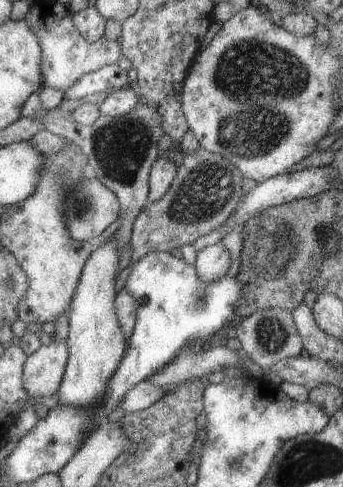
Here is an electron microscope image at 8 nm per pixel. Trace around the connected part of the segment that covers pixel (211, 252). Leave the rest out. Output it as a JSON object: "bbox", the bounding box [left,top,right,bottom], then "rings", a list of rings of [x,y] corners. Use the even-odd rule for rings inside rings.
{"bbox":[193,241,230,281],"rings":[[[218,241],[198,250],[193,266],[200,280],[217,281],[226,276],[230,264],[229,252]]]}

